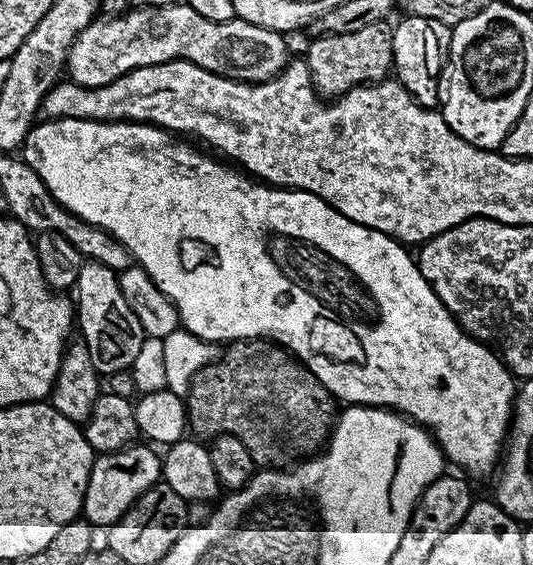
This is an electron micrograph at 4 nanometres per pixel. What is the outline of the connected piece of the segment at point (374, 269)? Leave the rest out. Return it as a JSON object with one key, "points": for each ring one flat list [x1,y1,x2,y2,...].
{"points":[[51,118,31,126,20,147,20,156,34,169,36,176,44,180,52,196,65,210,100,230,108,231,121,246,125,246,131,259,146,269,156,288,160,288,160,292,164,292,164,296,172,300,172,304,178,309,179,323,188,333,195,334,206,342,219,344,229,344,243,338,273,340,304,363,335,399,342,401,343,398,343,403,356,406,377,406,393,410,418,423,433,434,434,441,442,447,443,455,449,461,451,458,456,465,463,466,467,475,486,474,493,466,495,469,499,465,501,446,507,439,512,421,516,379,491,347,467,334,448,312,448,308,444,308,441,300,434,295,434,289,428,284,428,280,424,280,415,255,409,254,406,251,409,249,399,239,386,235,385,230,370,230,363,222,348,220,346,214,336,212,336,208,332,208,312,192,263,184,217,157,214,159,201,154,196,147,181,140,186,141,175,136,169,129,151,126,145,120]]}

